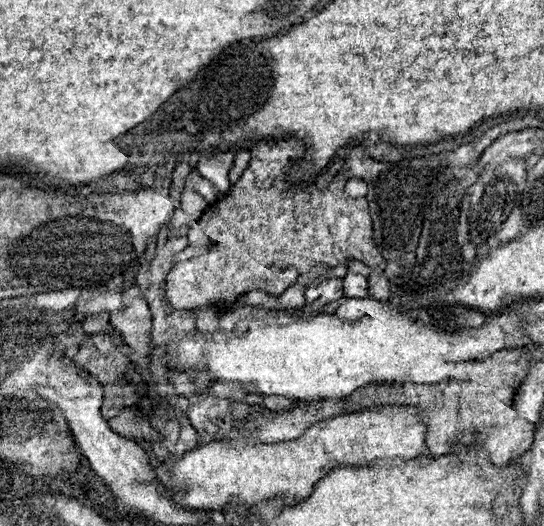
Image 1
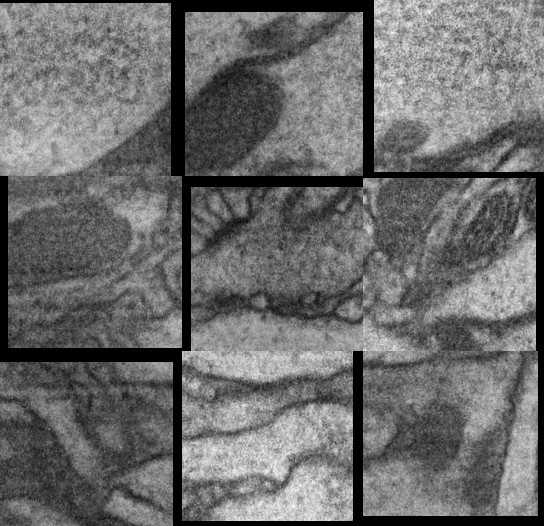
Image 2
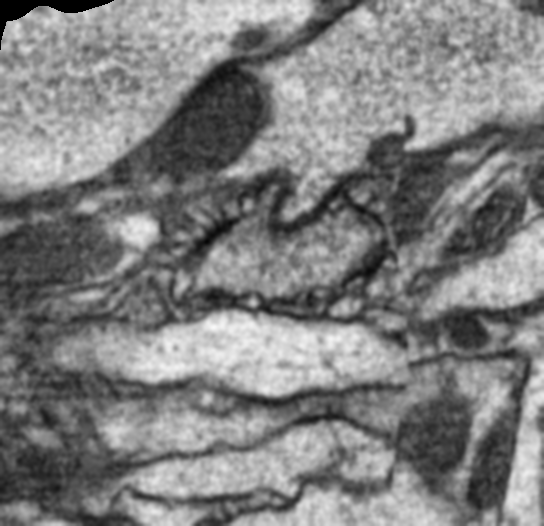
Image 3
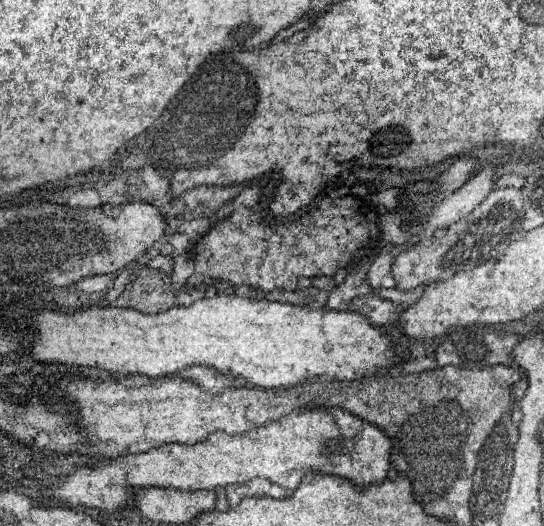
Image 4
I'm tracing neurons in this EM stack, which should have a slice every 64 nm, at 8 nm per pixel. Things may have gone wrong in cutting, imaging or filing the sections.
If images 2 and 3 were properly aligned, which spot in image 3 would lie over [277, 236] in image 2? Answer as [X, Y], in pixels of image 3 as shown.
[268, 236]

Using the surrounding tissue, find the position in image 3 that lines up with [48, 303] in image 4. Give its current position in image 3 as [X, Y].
[48, 314]

